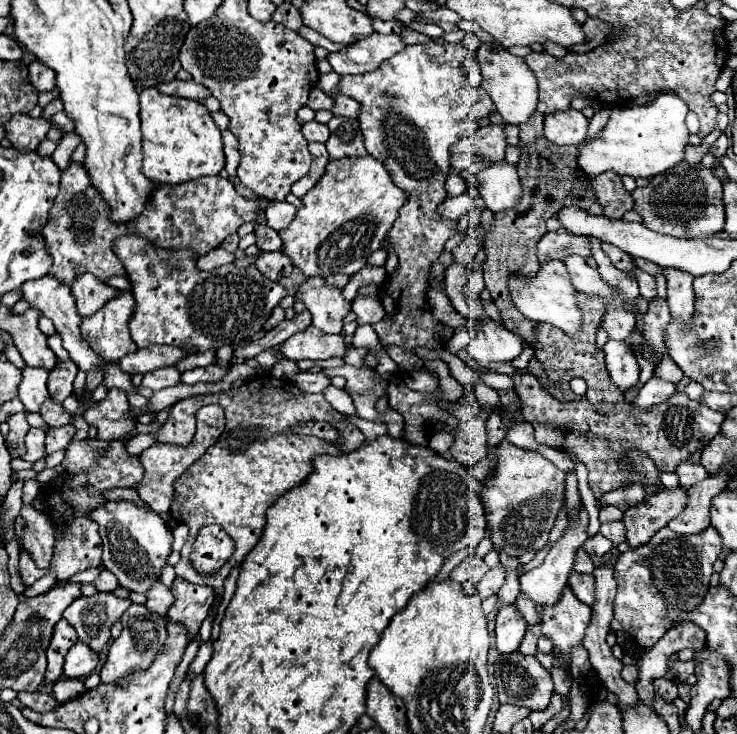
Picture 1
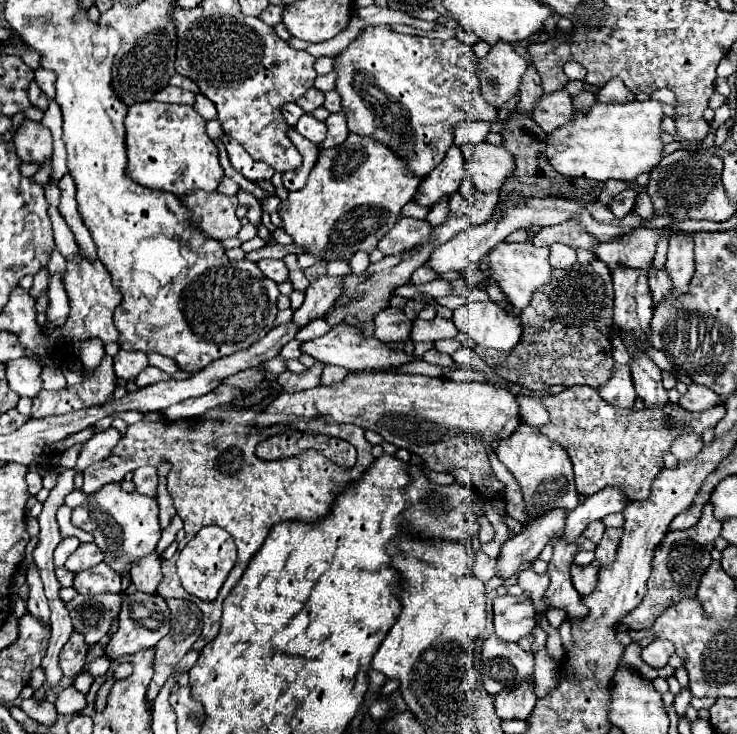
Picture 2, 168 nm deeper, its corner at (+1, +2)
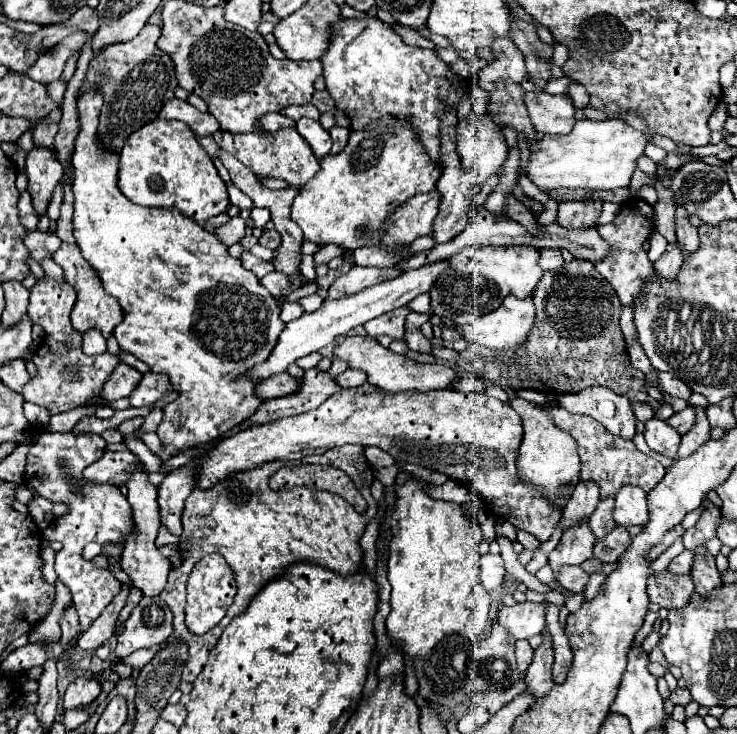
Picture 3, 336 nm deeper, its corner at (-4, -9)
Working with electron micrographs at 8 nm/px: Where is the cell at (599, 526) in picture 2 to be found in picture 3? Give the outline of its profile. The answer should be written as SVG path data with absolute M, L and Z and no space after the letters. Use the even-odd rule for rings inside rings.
M604 499L602 503L598 503L596 511L588 519L590 529L592 529L592 533L598 539L602 539L604 535L608 535L616 527L616 523L612 521L612 509L614 509L614 499Z

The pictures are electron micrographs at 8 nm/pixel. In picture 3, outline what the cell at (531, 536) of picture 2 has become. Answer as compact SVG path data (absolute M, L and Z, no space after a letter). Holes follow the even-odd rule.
M580 481L576 485L576 491L572 493L572 499L568 501L568 505L562 511L562 519L560 519L562 531L566 531L566 529L578 525L580 521L588 519L594 513L598 501L600 501L598 487L594 483Z

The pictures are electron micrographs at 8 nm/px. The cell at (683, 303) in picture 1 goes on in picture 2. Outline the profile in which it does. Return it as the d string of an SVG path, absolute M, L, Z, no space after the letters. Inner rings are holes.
M673 234L669 238L669 252L665 270L673 280L673 288L687 292L689 280L693 276L693 236L691 234Z

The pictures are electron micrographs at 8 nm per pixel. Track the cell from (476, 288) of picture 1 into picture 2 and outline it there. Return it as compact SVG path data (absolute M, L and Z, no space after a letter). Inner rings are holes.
M469 302L453 312L459 332L469 334L475 344L509 352L521 336L521 318L497 302Z

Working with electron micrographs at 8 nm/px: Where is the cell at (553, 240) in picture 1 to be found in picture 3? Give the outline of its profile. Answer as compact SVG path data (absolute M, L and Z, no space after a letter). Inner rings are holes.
M568 201L558 207L558 223L566 229L590 229L596 227L596 219L600 217L602 203L600 201Z

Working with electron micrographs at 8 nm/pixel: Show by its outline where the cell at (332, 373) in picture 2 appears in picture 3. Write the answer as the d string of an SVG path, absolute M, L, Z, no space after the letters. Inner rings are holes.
M346 369L342 375L336 377L336 383L342 387L342 389L350 389L350 387L360 387L366 383L366 375L356 371L356 369Z

